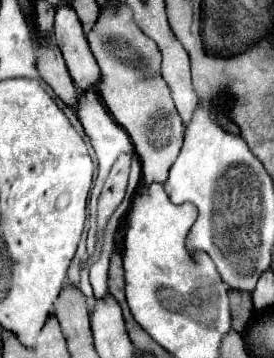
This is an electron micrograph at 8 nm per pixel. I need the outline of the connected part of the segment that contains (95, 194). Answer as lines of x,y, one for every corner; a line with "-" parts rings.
79,92
79,110
77,110
77,116
79,116
79,122
83,124
85,128
85,134
89,136
91,140
91,146
97,154
97,162
99,162
99,174
97,174
97,180
95,180
95,186
91,190
91,198
89,198
89,222
91,222
91,228
89,228
89,234
87,234
87,252
93,254
95,250
95,242
97,242
97,230
95,230
95,216
97,216
97,198
99,198
99,192
107,180
107,174
113,166
113,162
119,158
121,152
129,150
133,152
133,144
127,136
127,132
109,116
109,112
105,110
105,106
101,104
99,96
97,94
89,94
89,92

